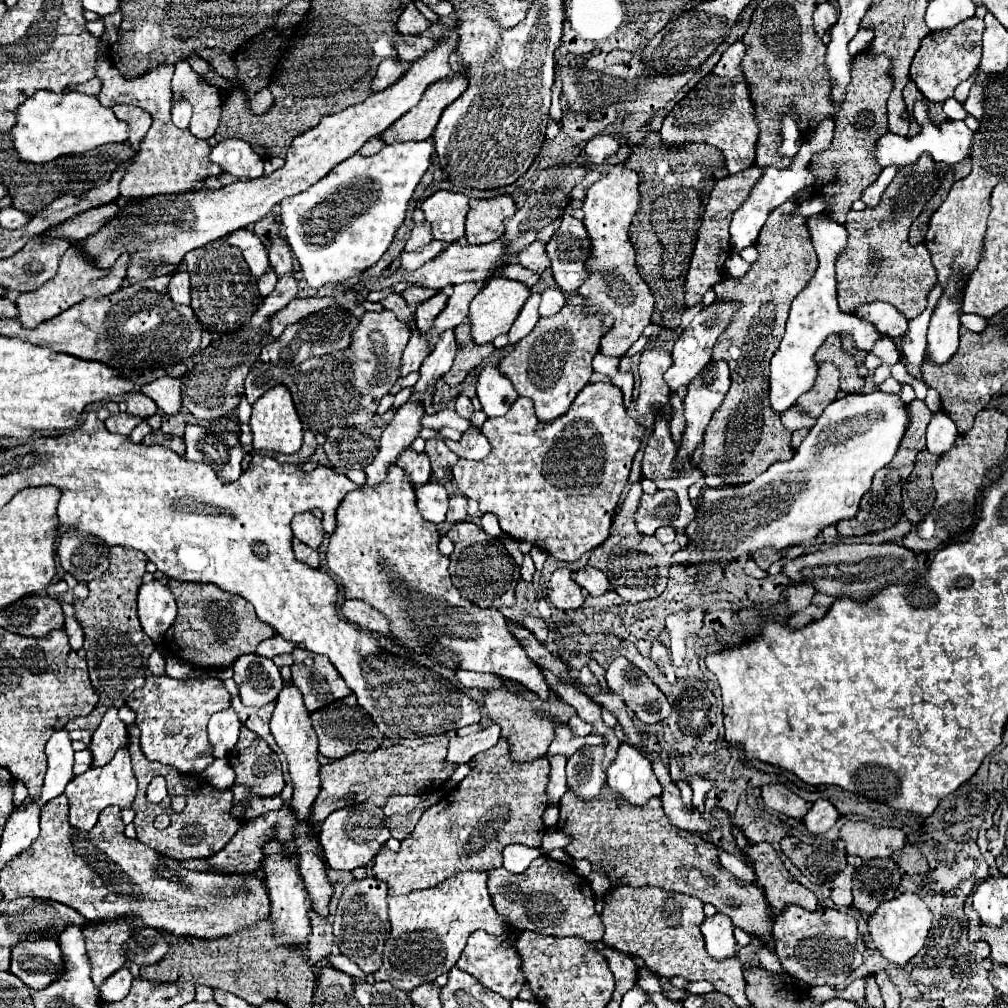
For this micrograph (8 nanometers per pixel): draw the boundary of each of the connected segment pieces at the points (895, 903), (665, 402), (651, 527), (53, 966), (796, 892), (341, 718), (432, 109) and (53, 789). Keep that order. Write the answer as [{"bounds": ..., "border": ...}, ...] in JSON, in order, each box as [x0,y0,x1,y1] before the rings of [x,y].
[{"bounds":[869,892,931,966],"border":[[[903,892],[897,898],[883,902],[877,912],[869,918],[869,934],[877,946],[877,950],[893,964],[905,966],[925,944],[927,932],[931,928],[931,910],[927,904],[913,892]]]},{"bounds":[637,348,671,414],"border":[[[665,348],[643,350],[639,358],[639,378],[641,392],[637,398],[637,410],[641,414],[655,412],[663,406],[669,406],[669,386],[663,382],[663,374],[671,366],[671,354]]]},{"bounds":[635,490,679,536],"border":[[[657,490],[655,494],[643,494],[635,512],[635,526],[639,532],[653,536],[663,524],[673,524],[679,516],[679,500],[673,490]]]},{"bounds":[11,940,65,990],"border":[[[57,940],[19,942],[13,946],[11,972],[31,990],[43,990],[65,972]]]},{"bounds":[747,840,817,912],"border":[[[747,840],[747,858],[753,862],[755,882],[763,888],[767,902],[773,910],[781,912],[789,904],[797,904],[805,910],[817,910],[817,898],[811,890],[801,886],[783,866],[779,854],[769,842],[753,844]]]},{"bounds":[311,694,381,760],"border":[[[355,694],[345,696],[343,700],[337,700],[329,706],[323,706],[321,710],[311,712],[311,722],[313,722],[313,730],[319,738],[319,754],[337,760],[343,758],[351,752],[373,752],[379,748],[381,744],[381,732],[377,730],[375,722],[371,720],[371,716],[357,704]]]},{"bounds":[379,76,467,144],"border":[[[455,76],[455,78],[445,78],[427,92],[423,92],[419,104],[411,108],[411,112],[403,114],[383,136],[379,136],[385,144],[395,144],[395,142],[407,142],[407,140],[427,140],[431,138],[441,112],[461,96],[461,92],[467,88],[467,78],[465,76]]]},{"bounds":[39,728,73,804],"border":[[[65,728],[55,732],[47,742],[45,752],[47,752],[49,768],[45,774],[45,786],[39,804],[47,804],[49,800],[63,794],[67,782],[73,778],[73,748],[71,748],[69,732]]]}]

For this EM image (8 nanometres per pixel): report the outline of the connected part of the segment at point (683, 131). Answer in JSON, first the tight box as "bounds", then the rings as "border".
{"bounds":[659,42,759,174],"border":[[[733,42],[721,54],[717,66],[703,76],[703,80],[687,92],[687,96],[675,104],[675,108],[663,120],[659,136],[665,146],[681,146],[685,148],[691,142],[711,144],[719,148],[725,156],[725,164],[729,174],[737,174],[751,164],[755,164],[755,142],[759,128],[755,124],[753,106],[749,100],[749,90],[745,76],[739,68],[739,62],[745,54],[743,42]]]}

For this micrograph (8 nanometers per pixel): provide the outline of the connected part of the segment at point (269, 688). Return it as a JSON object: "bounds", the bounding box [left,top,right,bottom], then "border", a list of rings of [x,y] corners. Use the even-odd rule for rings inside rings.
{"bounds":[233,654,283,706],"border":[[[257,654],[239,656],[239,660],[233,662],[233,680],[245,706],[263,706],[273,702],[283,684],[273,660]]]}

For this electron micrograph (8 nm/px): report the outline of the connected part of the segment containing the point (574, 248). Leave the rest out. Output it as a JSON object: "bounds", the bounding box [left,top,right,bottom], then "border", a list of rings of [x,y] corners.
{"bounds":[545,214,589,294],"border":[[[563,214],[561,226],[545,244],[545,252],[551,260],[551,270],[557,286],[567,294],[575,292],[587,278],[583,264],[589,252],[589,238],[583,222]]]}

